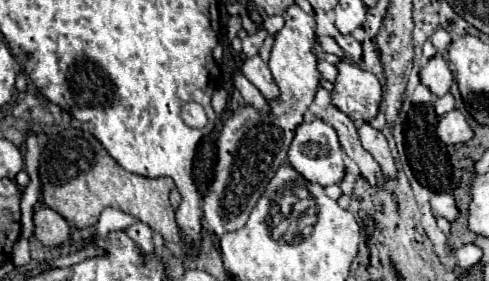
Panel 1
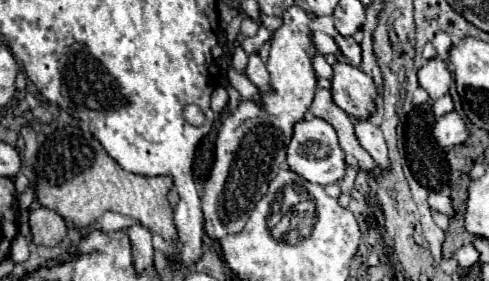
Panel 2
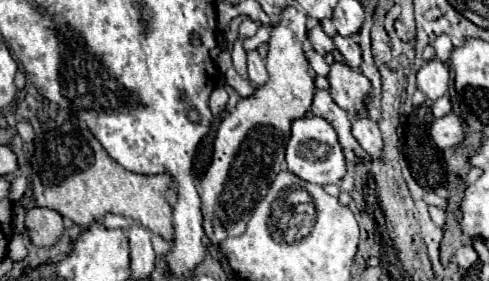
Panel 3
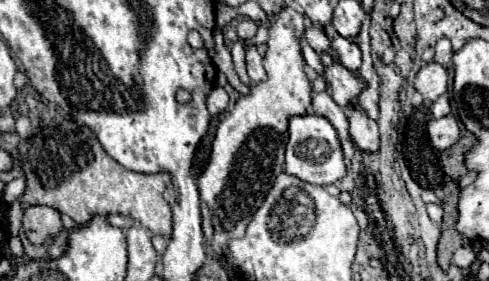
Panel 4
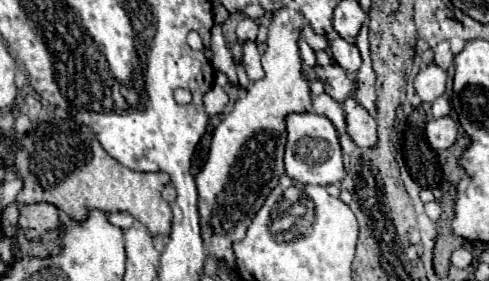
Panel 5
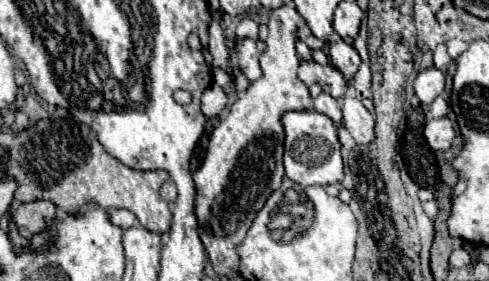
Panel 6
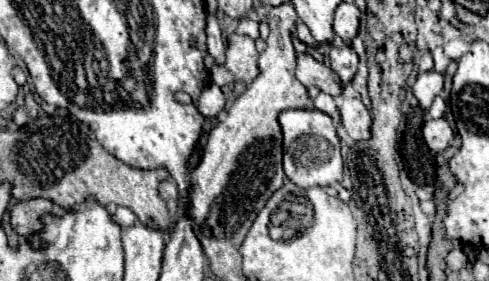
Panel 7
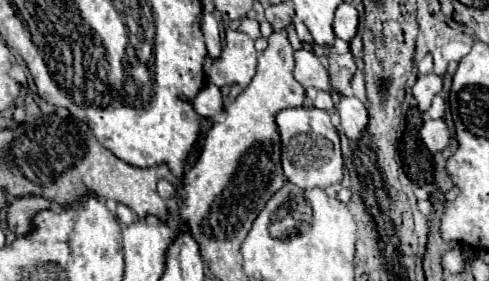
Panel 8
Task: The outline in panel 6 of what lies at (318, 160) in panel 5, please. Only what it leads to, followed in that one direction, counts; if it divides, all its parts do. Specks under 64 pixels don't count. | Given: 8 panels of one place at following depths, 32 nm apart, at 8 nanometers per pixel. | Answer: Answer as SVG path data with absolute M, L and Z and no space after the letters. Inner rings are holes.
M286 112L282 116L282 124L286 130L284 168L290 180L304 184L304 188L312 184L328 186L328 184L342 182L344 166L342 166L342 156L340 156L338 130L328 116L318 114L318 112Z

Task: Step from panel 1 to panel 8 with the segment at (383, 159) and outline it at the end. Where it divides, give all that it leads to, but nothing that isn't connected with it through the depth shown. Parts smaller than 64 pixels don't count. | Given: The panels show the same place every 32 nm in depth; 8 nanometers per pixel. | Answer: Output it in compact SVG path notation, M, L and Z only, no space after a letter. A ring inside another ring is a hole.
M342 96L336 104L336 112L338 112L338 118L340 118L340 126L344 128L344 132L350 140L358 140L366 134L368 110L358 98Z

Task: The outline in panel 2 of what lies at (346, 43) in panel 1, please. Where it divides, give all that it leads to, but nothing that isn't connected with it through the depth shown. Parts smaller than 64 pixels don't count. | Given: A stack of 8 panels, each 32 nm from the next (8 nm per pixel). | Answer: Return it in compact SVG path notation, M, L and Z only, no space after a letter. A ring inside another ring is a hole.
M336 36L334 38L336 40L336 44L340 46L340 50L342 50L342 54L344 54L344 58L350 62L350 64L360 64L362 62L362 50L360 50L360 44L352 38L352 36Z

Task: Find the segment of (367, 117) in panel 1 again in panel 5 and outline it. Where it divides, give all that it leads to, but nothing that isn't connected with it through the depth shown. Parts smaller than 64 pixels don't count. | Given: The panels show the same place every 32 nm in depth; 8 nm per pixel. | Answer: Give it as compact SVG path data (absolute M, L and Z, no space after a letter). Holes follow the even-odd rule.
M338 64L316 68L314 72L316 78L324 82L326 94L330 94L338 104L344 104L344 100L356 92L356 80L350 78Z

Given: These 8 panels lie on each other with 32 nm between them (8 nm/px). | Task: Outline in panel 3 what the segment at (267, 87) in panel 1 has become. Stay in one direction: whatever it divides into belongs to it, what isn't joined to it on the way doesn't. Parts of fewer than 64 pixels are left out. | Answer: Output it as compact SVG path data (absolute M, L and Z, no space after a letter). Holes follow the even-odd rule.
M256 50L248 52L248 78L256 86L264 86L266 80L268 80L268 72L266 72L264 60L260 58L260 54Z

